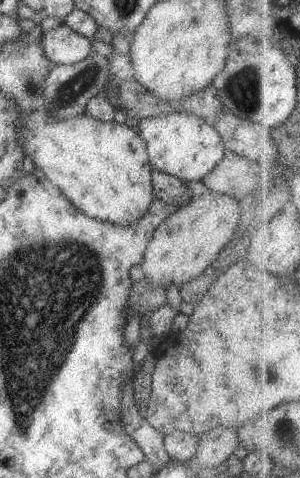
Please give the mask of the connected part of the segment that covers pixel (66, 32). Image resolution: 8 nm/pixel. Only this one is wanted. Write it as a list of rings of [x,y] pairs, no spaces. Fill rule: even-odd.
[[[65,23],[43,33],[41,43],[52,65],[73,64],[90,55],[92,40],[76,33]]]

